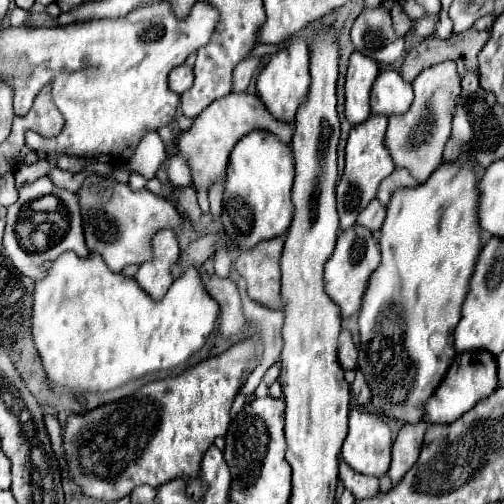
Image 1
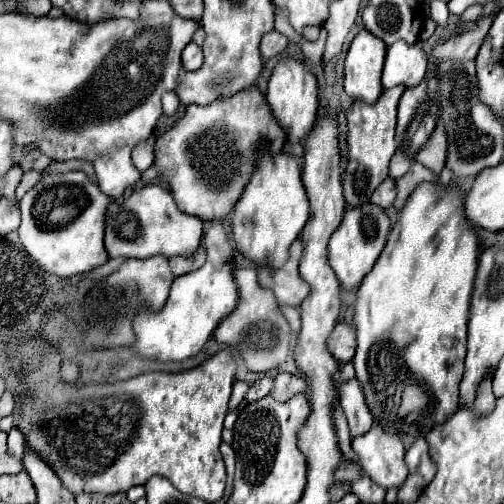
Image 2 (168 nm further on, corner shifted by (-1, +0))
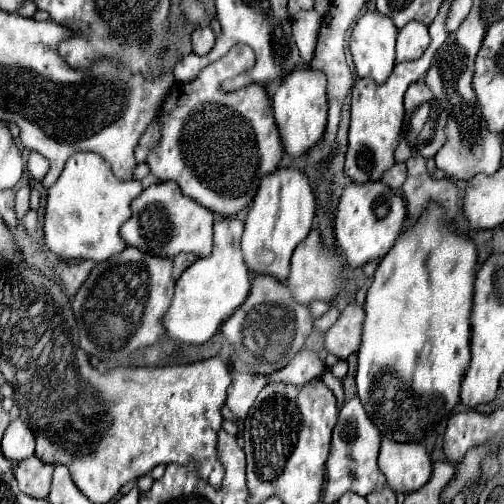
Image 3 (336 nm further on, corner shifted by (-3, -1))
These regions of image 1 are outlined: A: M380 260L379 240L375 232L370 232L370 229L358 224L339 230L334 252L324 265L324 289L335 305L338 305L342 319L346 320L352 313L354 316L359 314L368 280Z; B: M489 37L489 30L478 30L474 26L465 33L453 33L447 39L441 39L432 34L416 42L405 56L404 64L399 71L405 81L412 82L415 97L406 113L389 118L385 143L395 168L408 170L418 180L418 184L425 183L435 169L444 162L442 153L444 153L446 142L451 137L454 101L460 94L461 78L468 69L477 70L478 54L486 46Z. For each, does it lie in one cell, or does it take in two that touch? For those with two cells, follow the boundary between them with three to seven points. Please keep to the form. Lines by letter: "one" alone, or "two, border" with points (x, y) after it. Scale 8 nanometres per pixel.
A: one
B: two, border (461, 77), (457, 73), (453, 62), (450, 59), (445, 59), (427, 66), (412, 82)

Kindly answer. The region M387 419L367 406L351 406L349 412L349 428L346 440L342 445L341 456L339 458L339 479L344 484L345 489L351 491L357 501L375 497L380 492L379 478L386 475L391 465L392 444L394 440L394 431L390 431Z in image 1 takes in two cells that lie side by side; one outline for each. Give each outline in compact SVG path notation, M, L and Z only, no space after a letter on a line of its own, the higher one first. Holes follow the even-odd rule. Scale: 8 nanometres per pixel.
M351 406L349 412L349 428L346 440L342 445L341 458L355 472L381 478L386 475L391 465L394 431L390 431L387 419L367 406Z
M341 457L339 458L339 479L345 489L353 493L357 501L375 497L380 492L379 478L355 472Z

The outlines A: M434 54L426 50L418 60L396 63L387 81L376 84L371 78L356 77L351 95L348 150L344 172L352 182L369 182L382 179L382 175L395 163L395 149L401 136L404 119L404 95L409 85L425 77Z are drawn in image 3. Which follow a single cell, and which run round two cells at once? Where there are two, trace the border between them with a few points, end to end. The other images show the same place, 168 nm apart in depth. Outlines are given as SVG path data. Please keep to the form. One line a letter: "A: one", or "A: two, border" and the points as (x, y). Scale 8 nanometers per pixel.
A: one

